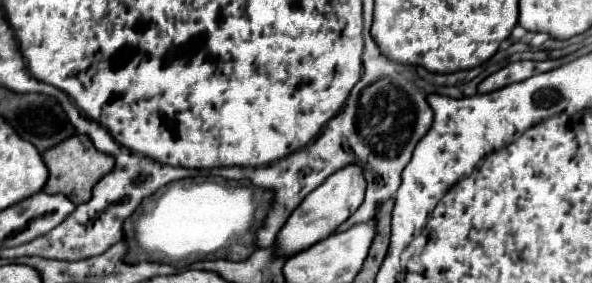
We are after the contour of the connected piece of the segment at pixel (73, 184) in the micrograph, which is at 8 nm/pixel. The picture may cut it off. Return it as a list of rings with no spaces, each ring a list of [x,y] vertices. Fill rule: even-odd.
[[[73,135],[67,141],[47,149],[43,153],[43,161],[45,161],[47,169],[49,169],[49,179],[47,179],[43,191],[45,193],[63,193],[73,201],[73,205],[87,203],[91,199],[93,185],[103,175],[107,175],[115,165],[115,159],[111,155],[107,155],[107,153],[97,151],[87,135]]]

